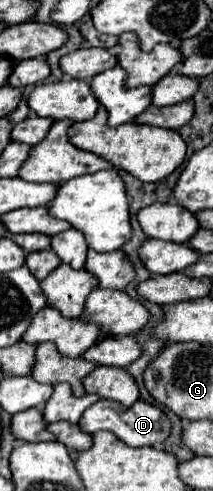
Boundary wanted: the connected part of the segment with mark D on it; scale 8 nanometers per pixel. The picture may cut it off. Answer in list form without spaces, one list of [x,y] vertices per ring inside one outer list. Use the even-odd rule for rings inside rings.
[[[99,400],[93,406],[89,406],[87,412],[81,416],[79,428],[83,432],[87,432],[87,434],[95,434],[99,430],[113,432],[117,438],[121,438],[129,446],[155,446],[155,448],[163,448],[165,440],[171,434],[171,420],[167,418],[167,414],[159,406],[143,402],[143,400],[137,400],[129,408],[119,406],[119,402]]]

